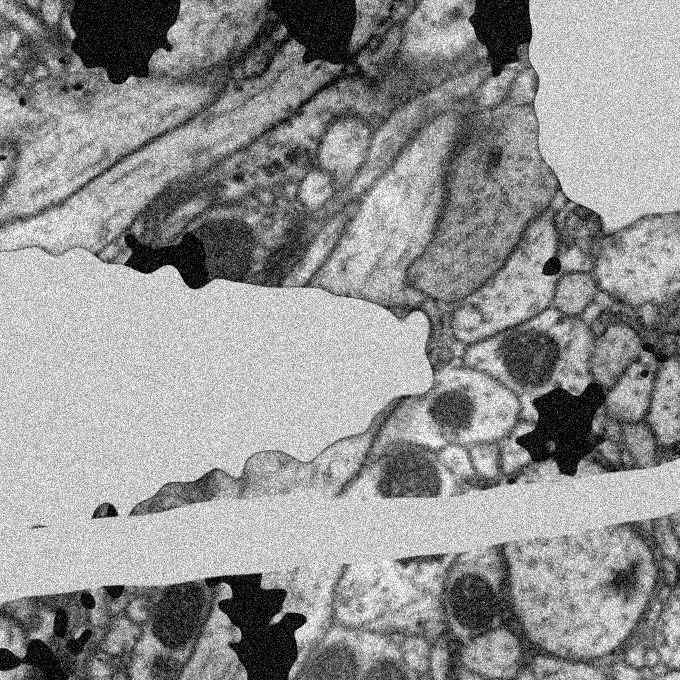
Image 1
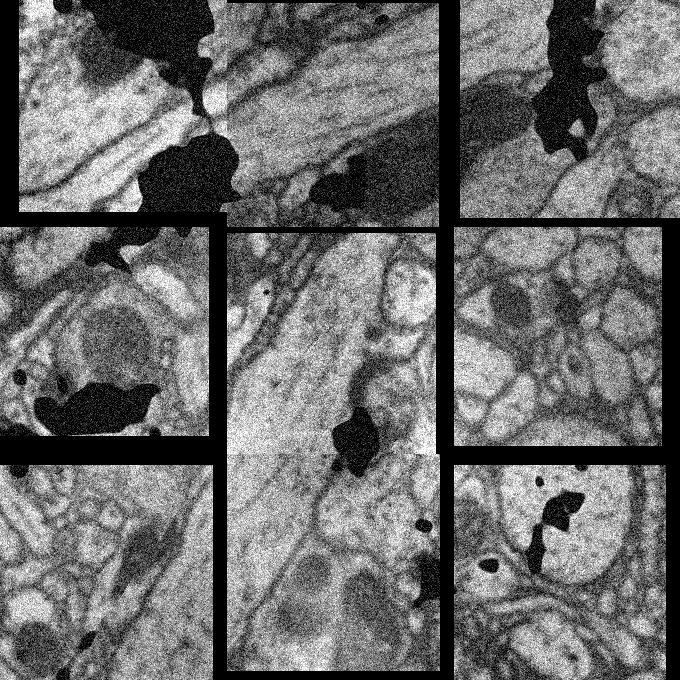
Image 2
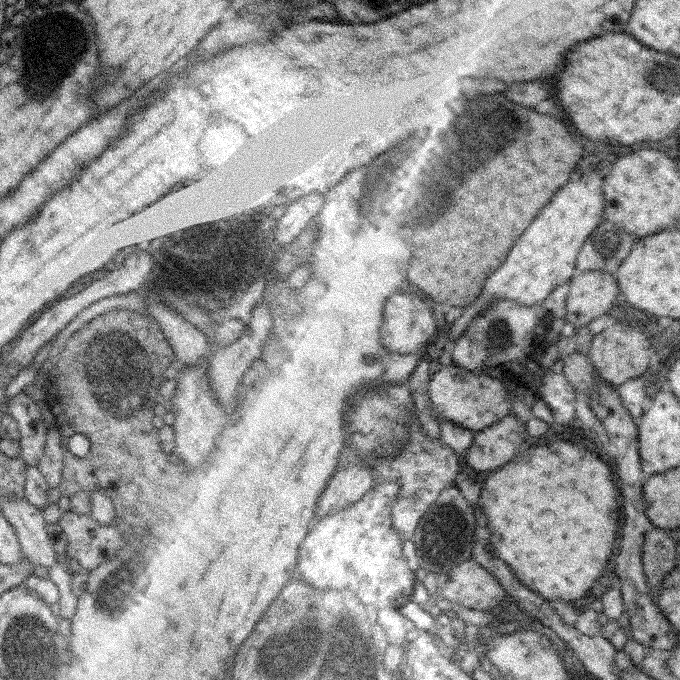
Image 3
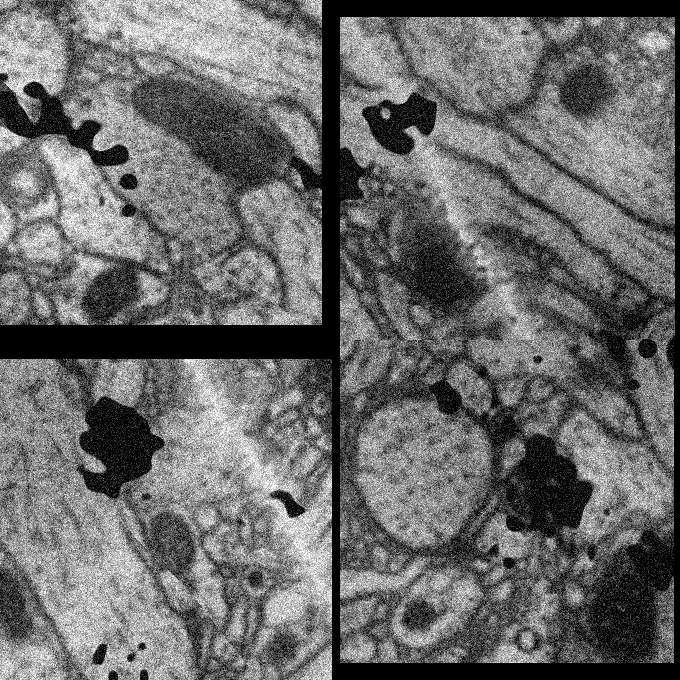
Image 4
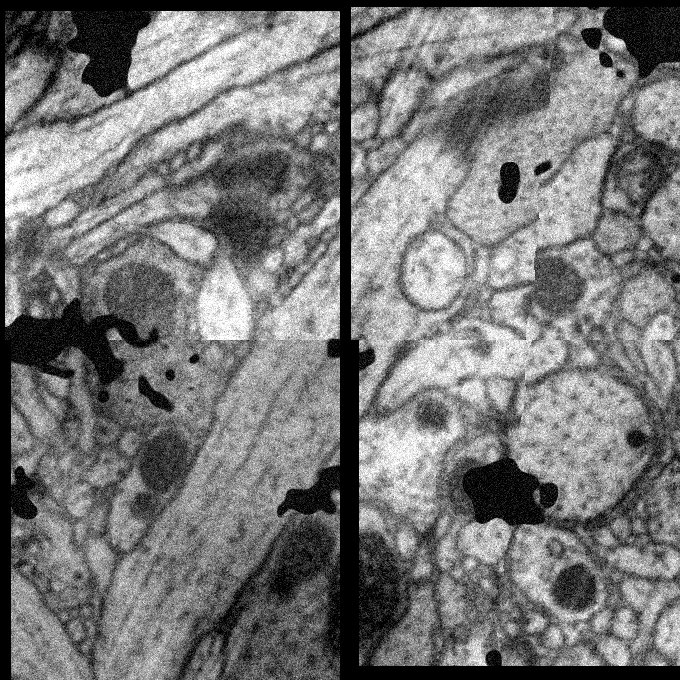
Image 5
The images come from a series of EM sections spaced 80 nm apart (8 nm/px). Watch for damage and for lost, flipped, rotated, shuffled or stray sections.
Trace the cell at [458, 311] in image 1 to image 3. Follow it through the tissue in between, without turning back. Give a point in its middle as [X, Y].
[546, 256]

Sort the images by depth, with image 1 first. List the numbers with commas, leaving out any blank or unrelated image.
1, 5, 4, 2, 3

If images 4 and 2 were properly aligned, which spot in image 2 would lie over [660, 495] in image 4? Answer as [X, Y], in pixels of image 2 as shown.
[329, 517]

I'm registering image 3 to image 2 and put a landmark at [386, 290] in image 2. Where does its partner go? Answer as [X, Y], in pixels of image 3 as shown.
[384, 319]

